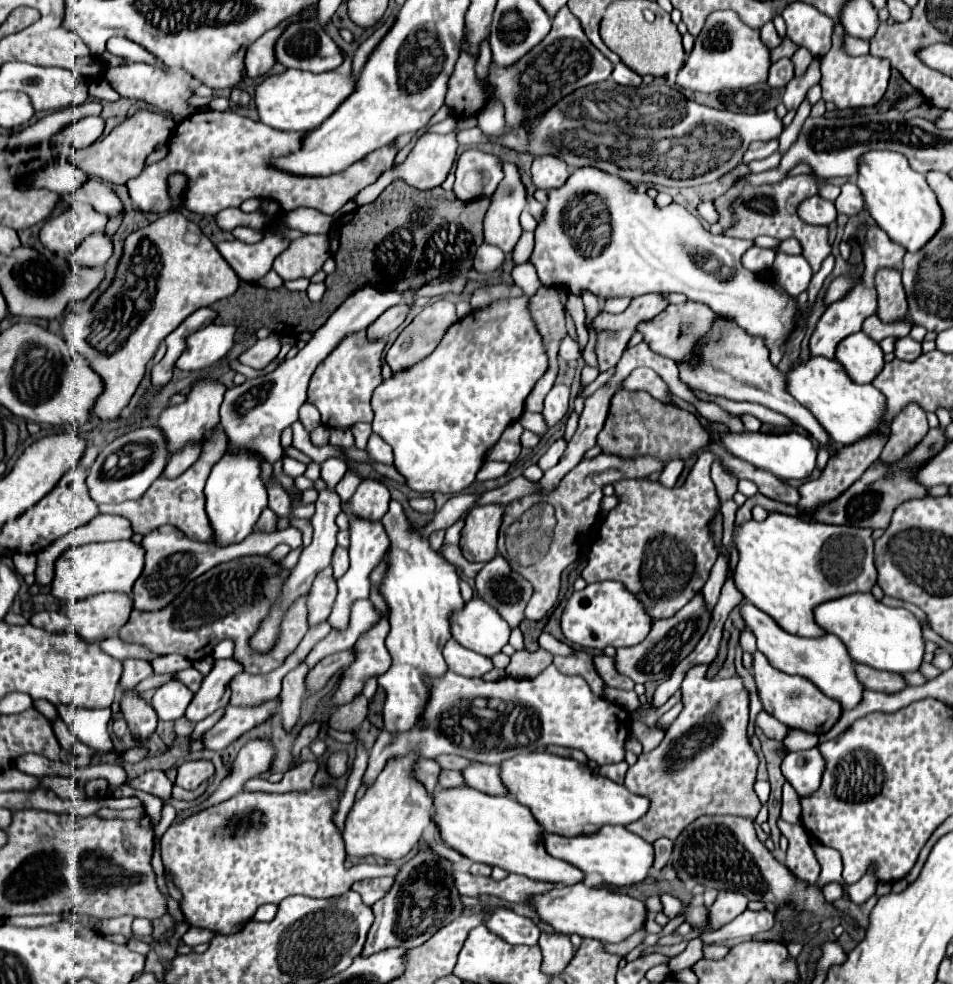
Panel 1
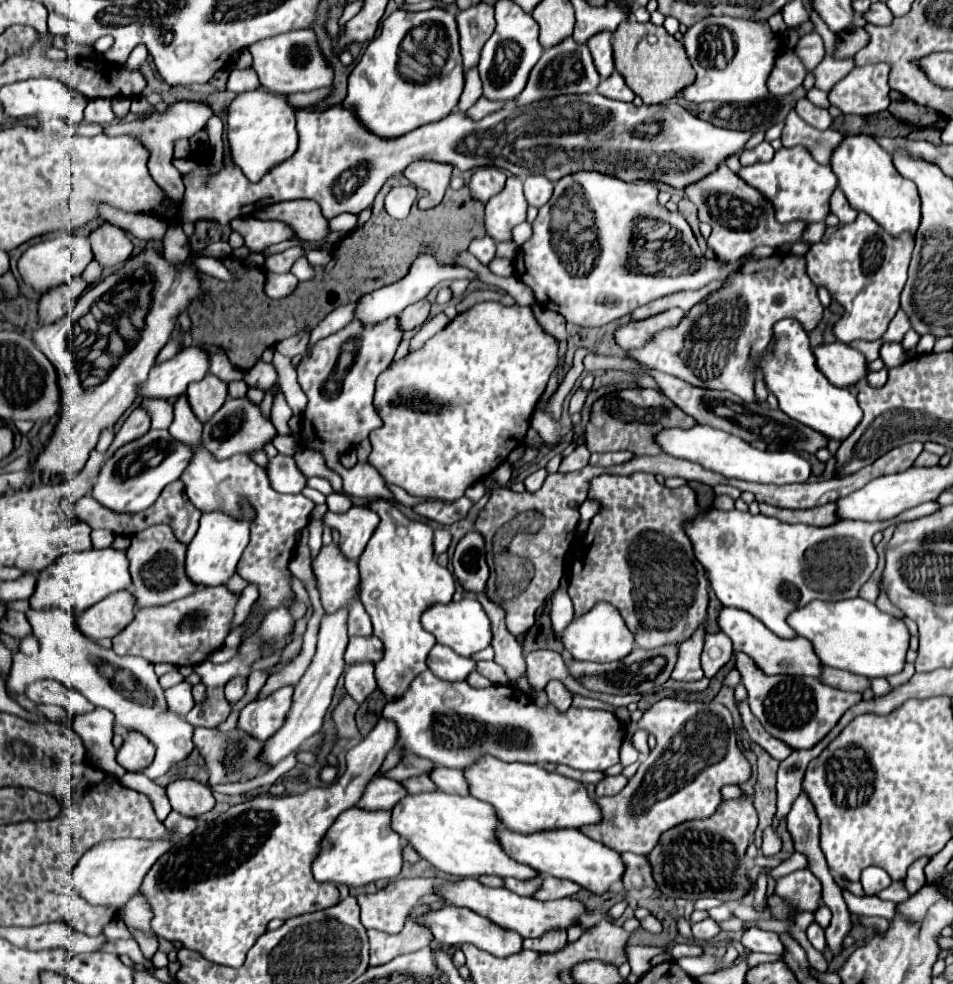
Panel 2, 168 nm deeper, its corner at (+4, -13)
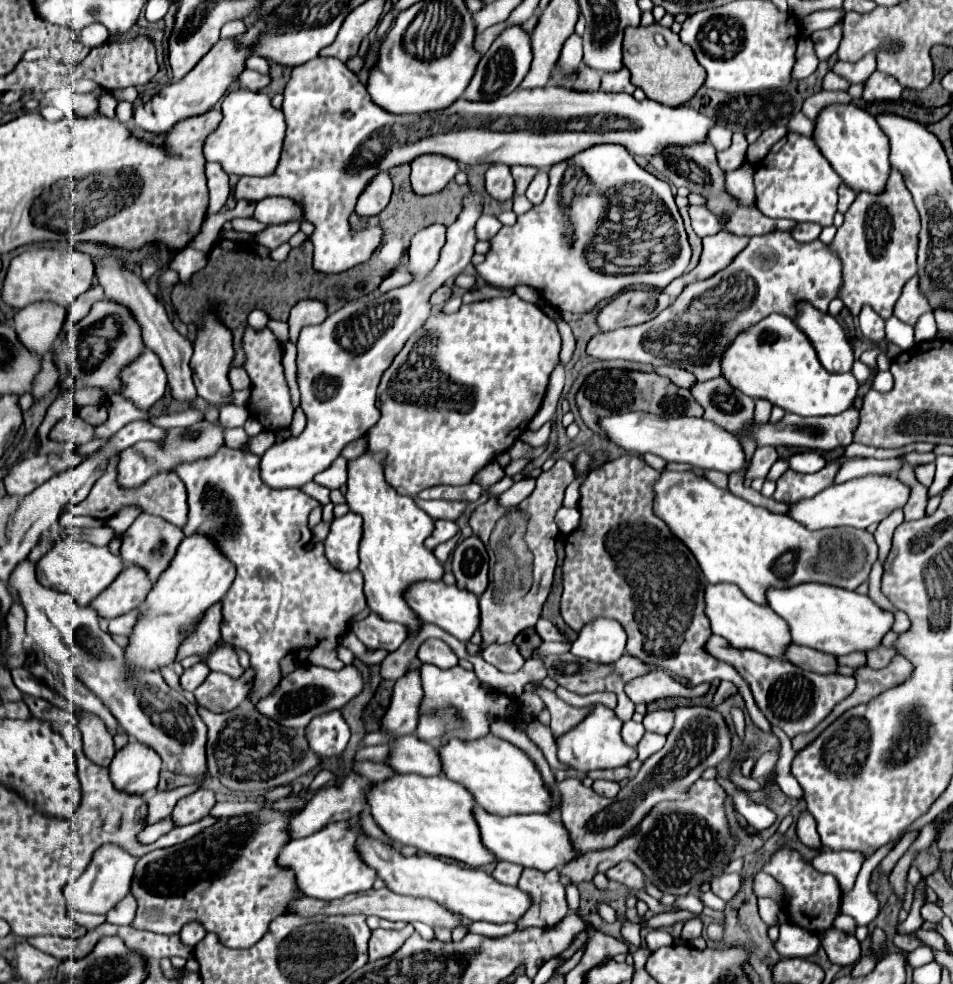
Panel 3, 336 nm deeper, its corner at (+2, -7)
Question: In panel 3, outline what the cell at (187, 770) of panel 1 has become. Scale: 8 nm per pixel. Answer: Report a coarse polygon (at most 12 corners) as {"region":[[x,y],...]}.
{"region":[[200,788],[178,800],[176,826],[198,822],[216,804],[214,792]]}

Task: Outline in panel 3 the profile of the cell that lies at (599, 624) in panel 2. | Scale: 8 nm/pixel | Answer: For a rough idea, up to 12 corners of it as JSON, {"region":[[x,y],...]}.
{"region":[[594,618],[572,642],[572,654],[606,664],[626,648],[612,618]]}

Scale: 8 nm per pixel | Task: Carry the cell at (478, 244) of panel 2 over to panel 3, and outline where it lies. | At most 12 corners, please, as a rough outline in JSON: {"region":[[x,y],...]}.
{"region":[[480,216],[476,238],[492,240],[502,224],[494,216]]}

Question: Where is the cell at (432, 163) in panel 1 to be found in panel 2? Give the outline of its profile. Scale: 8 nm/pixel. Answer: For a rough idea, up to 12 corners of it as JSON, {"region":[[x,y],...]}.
{"region":[[412,162],[404,176],[420,190],[418,208],[442,202],[452,166]]}

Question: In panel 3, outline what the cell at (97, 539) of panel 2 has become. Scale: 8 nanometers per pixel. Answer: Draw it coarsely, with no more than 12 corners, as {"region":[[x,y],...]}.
{"region":[[70,512],[62,516],[66,528],[98,528],[104,522],[96,518],[72,516]]}

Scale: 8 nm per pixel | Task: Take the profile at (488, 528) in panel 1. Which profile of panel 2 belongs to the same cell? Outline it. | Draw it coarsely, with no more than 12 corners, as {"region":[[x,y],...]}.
{"region":[[468,532],[452,556],[454,576],[480,594],[490,576],[484,538]]}

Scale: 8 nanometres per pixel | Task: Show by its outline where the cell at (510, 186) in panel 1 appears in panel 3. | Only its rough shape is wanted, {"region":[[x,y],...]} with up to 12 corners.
{"region":[[512,166],[514,196],[524,196],[538,168]]}

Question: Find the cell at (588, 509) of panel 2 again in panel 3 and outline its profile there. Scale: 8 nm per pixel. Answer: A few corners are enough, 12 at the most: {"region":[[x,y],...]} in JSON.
{"region":[[560,508],[556,522],[566,536],[580,524],[578,508]]}

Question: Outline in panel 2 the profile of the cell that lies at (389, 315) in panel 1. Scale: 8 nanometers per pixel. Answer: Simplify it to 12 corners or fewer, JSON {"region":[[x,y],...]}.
{"region":[[420,300],[400,316],[400,328],[422,326],[430,314],[430,302]]}

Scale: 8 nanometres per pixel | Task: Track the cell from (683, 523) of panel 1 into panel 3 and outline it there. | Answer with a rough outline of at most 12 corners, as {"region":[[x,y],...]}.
{"region":[[590,470],[560,614],[608,616],[628,654],[750,688],[706,650],[708,582],[652,510],[660,472]]}

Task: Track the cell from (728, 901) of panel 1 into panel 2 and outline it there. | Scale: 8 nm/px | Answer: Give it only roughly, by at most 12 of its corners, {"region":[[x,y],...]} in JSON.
{"region":[[712,918],[692,924],[698,940],[714,938],[720,928]]}

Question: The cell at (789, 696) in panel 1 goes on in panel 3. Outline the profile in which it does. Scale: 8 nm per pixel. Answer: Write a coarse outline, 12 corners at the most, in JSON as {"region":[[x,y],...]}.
{"region":[[706,648],[748,682],[788,738],[814,730],[856,688],[852,676],[804,672],[786,658]]}

